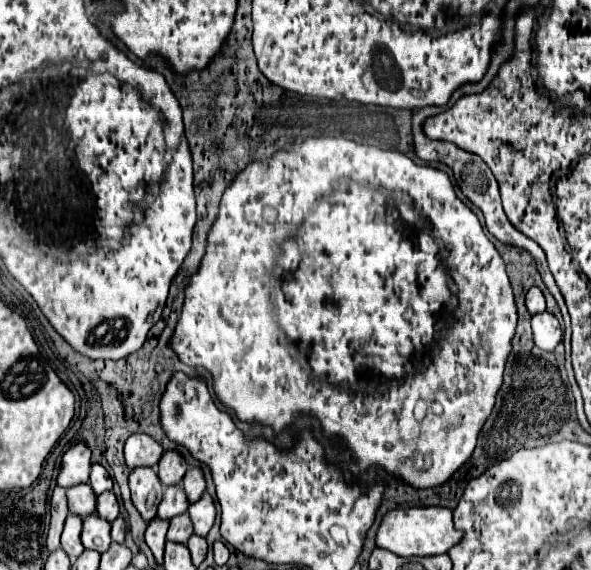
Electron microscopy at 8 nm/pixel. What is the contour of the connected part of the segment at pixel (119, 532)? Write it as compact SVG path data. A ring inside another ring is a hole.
M118 517L112 523L112 539L116 543L124 543L124 535L126 535L126 521L124 521L124 517Z

